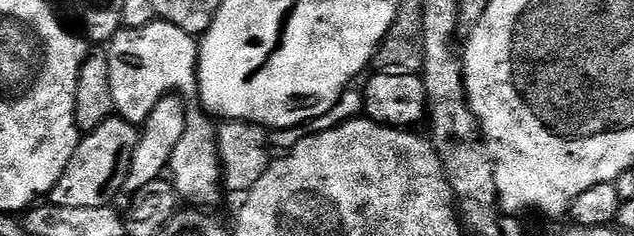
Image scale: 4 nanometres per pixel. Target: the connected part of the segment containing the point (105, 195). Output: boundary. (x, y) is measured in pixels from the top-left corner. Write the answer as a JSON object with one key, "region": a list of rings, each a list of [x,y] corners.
{"region":[[[114,115],[103,123],[103,127],[95,127],[95,131],[84,134],[75,147],[75,155],[71,155],[71,163],[67,163],[67,171],[55,183],[55,187],[47,194],[48,200],[59,207],[103,207],[113,205],[117,196],[122,196],[127,171],[131,171],[131,155],[135,155],[138,126],[133,126],[132,120],[120,115]]]}

